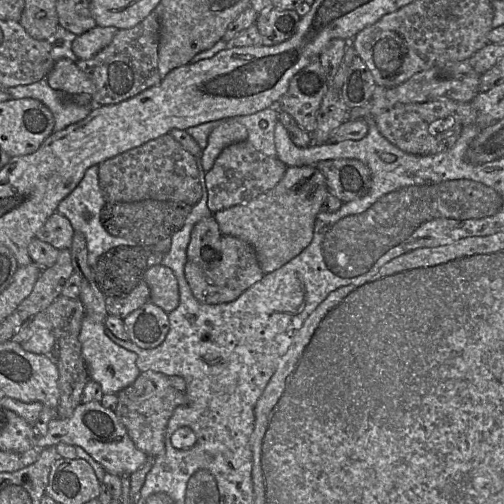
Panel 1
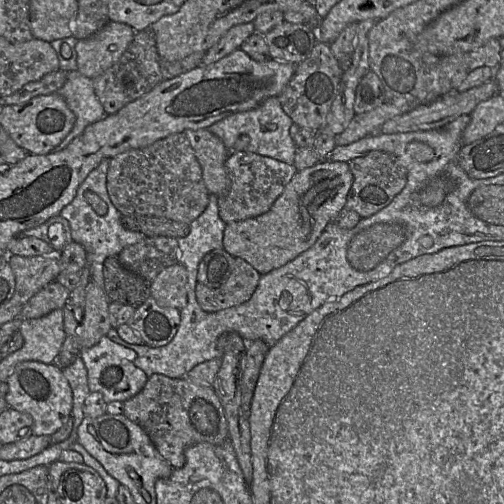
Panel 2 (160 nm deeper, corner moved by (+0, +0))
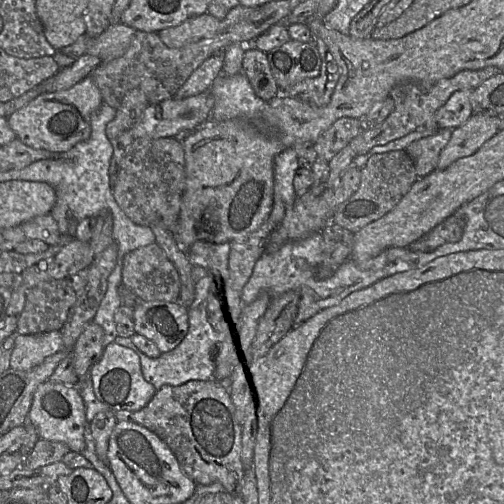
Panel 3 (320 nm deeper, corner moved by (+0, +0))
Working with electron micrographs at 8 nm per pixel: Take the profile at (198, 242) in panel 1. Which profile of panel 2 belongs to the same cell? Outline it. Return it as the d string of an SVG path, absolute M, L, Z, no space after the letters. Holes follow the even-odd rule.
M224 248L207 253L198 265L197 281L209 288L218 288L228 279L234 257Z

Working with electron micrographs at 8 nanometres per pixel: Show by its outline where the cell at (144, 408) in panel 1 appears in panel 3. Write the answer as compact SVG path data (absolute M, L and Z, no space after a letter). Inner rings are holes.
M212 379L209 381L190 381L180 386L164 385L155 392L153 398L144 408L133 413L132 422L145 427L155 434L161 441L163 441L176 457L182 472L196 485L210 485L213 483L219 483L229 493L241 496L242 478L244 474L244 467L241 461L241 426L238 421L238 412L231 401L226 384L216 382Z

